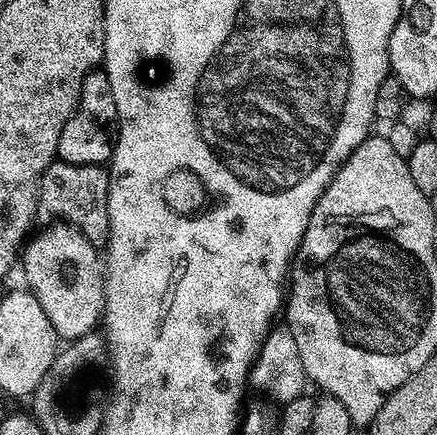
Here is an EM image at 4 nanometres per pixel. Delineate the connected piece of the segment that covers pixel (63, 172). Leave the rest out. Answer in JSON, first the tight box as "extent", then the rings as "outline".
{"extent":[39,160,111,247],"outline":[[[56,160],[39,177],[39,210],[51,217],[48,219],[75,226],[95,247],[106,247],[111,231],[107,203],[110,183],[108,171],[103,166],[82,166]]]}

